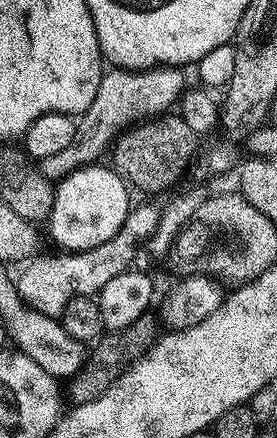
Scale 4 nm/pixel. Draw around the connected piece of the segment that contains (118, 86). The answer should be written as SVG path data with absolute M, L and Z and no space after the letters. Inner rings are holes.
M156 66L153 70L119 70L110 68L102 75L100 88L96 88L96 100L78 118L76 140L68 148L41 159L40 174L51 180L67 178L72 172L95 165L107 157L118 137L130 127L149 122L165 115L170 105L179 101L188 89L185 69L176 66Z

